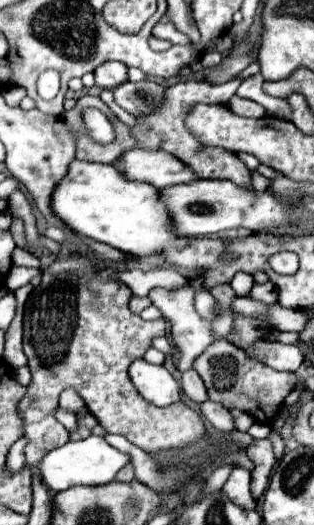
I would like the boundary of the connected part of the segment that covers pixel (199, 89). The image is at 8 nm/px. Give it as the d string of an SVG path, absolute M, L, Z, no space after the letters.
M232 79L222 85L212 85L208 81L180 81L172 87L166 89L166 101L162 101L162 107L150 115L144 115L142 119L136 119L136 125L132 125L130 133L134 135L138 147L142 149L152 149L152 151L166 151L174 157L178 157L182 163L190 165L190 169L202 177L202 179L228 179L236 183L238 187L250 187L252 185L252 173L250 169L238 159L234 153L226 153L224 149L210 149L202 145L194 135L188 135L188 129L184 127L184 117L186 111L194 103L228 103L228 99L236 93L240 79Z

